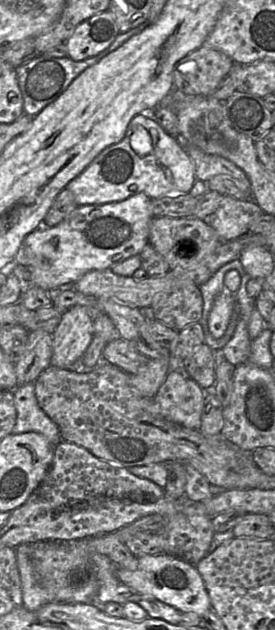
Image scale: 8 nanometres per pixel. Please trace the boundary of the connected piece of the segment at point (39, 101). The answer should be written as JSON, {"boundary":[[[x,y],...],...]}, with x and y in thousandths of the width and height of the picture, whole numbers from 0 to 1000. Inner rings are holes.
{"boundary":[[[524,33],[516,38],[451,51],[433,52],[411,68],[378,81],[356,87],[313,92],[298,97],[269,97],[251,90],[185,90],[171,87],[149,87],[131,90],[58,108],[58,117],[65,125],[65,133],[84,152],[84,173],[87,181],[109,184],[131,184],[149,178],[175,165],[204,159],[258,133],[258,130],[309,110],[349,102],[375,90],[396,84],[418,81],[451,67],[491,54],[513,51],[542,40],[542,35]]]}

